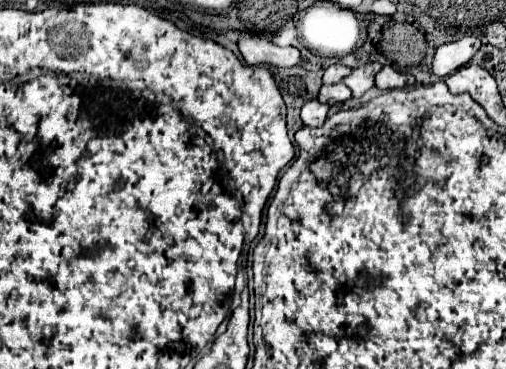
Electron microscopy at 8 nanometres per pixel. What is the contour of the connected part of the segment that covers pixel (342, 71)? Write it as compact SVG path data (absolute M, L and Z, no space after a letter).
M333 63L333 65L329 65L329 67L325 69L325 73L323 73L323 83L339 83L347 73L351 73L349 67L345 67L345 65L341 65L341 63Z

